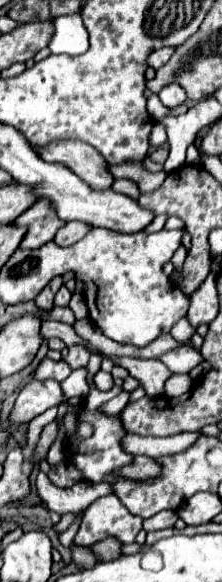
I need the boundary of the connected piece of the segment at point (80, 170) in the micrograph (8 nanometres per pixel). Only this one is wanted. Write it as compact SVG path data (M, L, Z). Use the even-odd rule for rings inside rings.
M57 140L57 144L47 144L45 148L33 146L37 156L49 164L65 164L91 188L105 190L111 188L113 176L107 172L107 162L101 160L101 154L93 146L77 140Z

